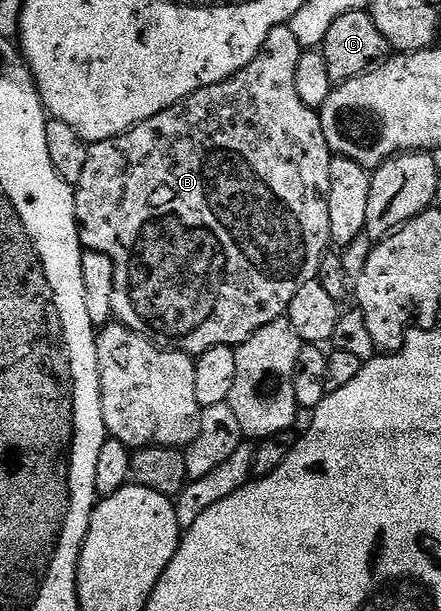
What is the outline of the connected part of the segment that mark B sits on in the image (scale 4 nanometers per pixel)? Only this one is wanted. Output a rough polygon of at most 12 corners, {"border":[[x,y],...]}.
{"border":[[273,27],[87,145],[79,244],[160,349],[319,276],[333,154]]}

